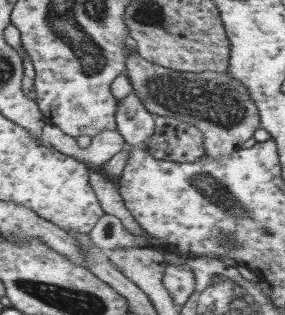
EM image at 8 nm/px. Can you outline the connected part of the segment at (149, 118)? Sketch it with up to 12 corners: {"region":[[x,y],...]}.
{"region":[[133,90],[115,108],[116,129],[128,146],[141,148],[155,116]]}

